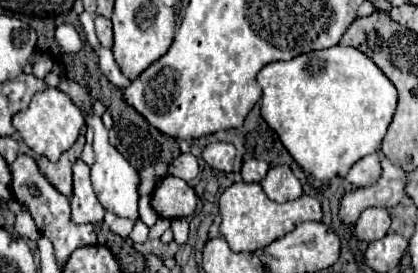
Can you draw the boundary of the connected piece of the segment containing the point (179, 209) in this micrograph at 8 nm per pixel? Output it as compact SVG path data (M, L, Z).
M167 175L151 193L151 203L159 217L181 219L193 215L197 207L197 193L187 181Z

